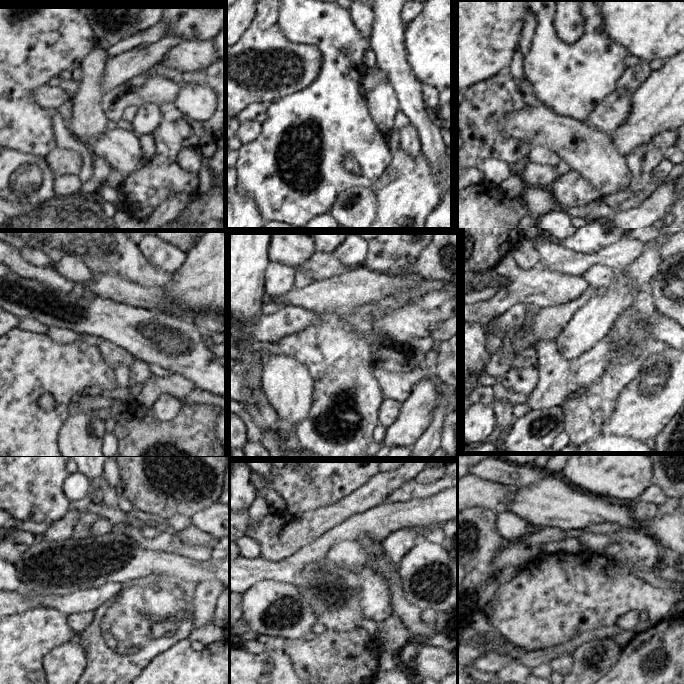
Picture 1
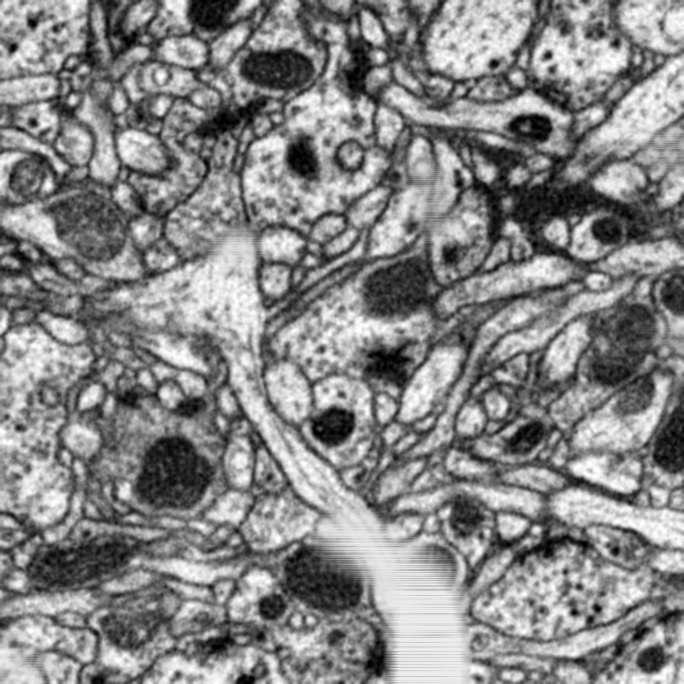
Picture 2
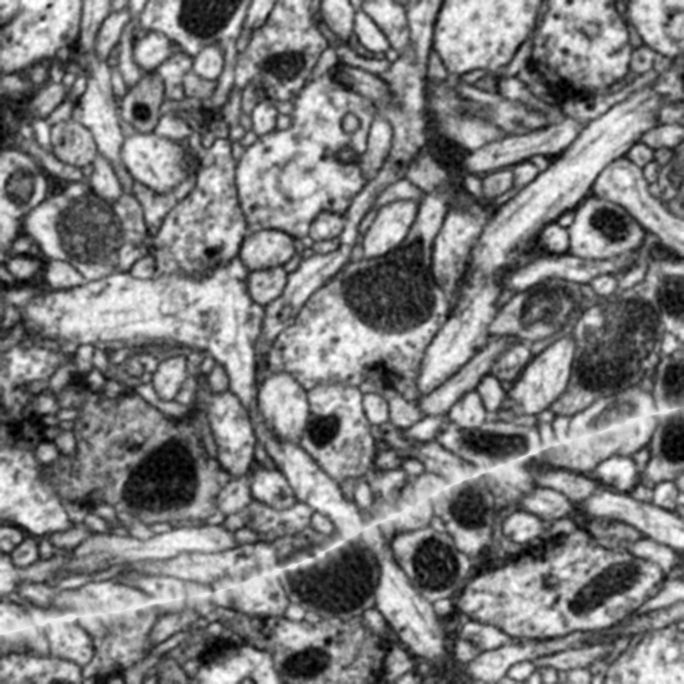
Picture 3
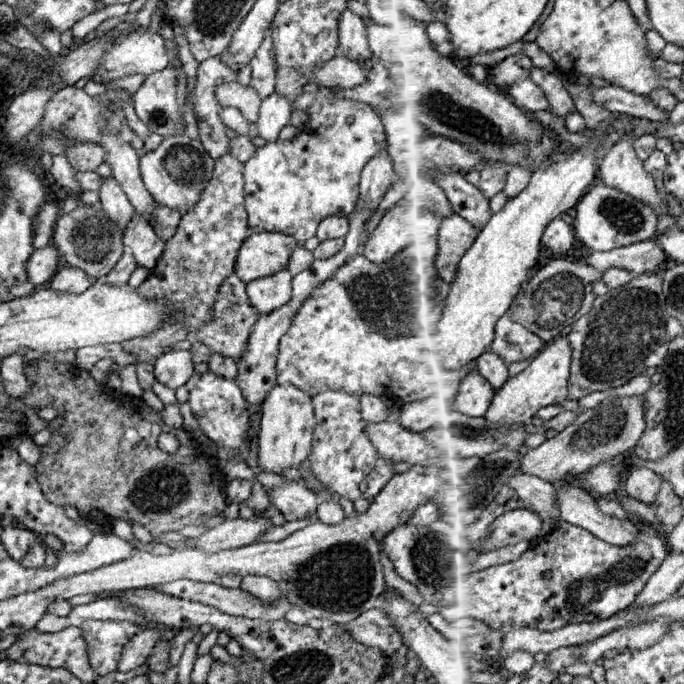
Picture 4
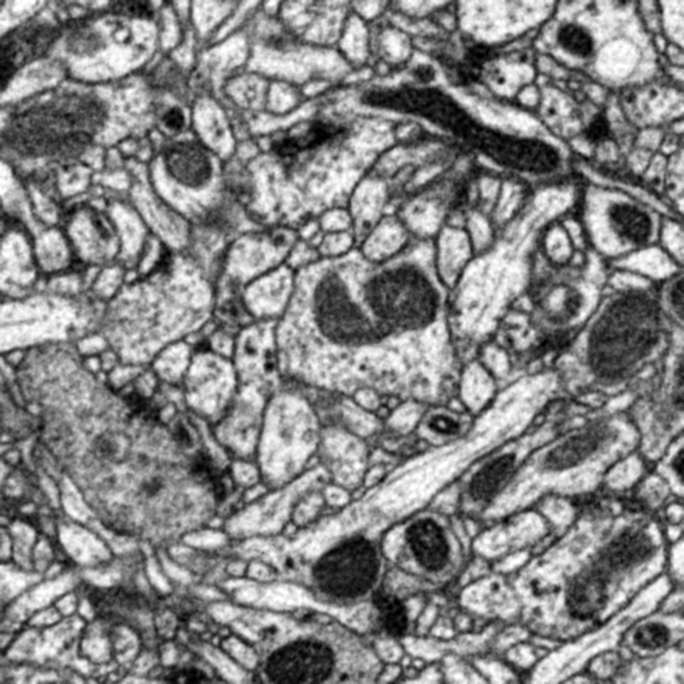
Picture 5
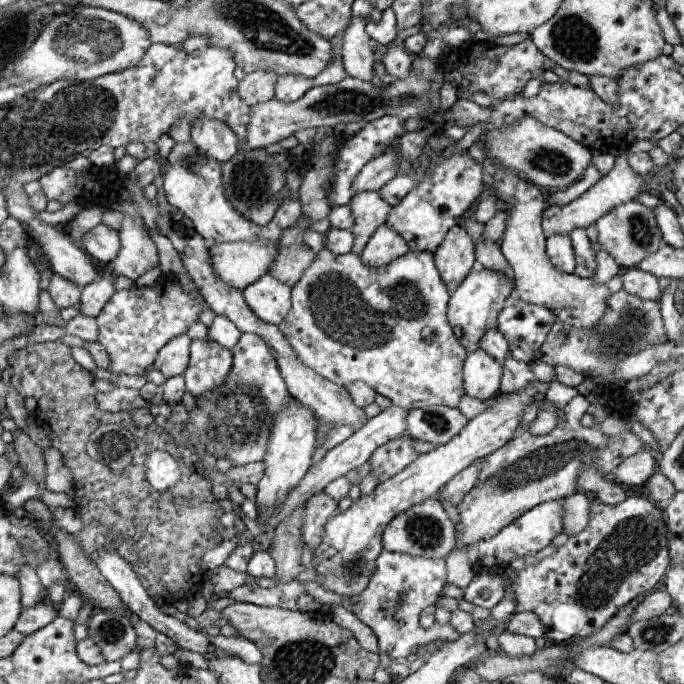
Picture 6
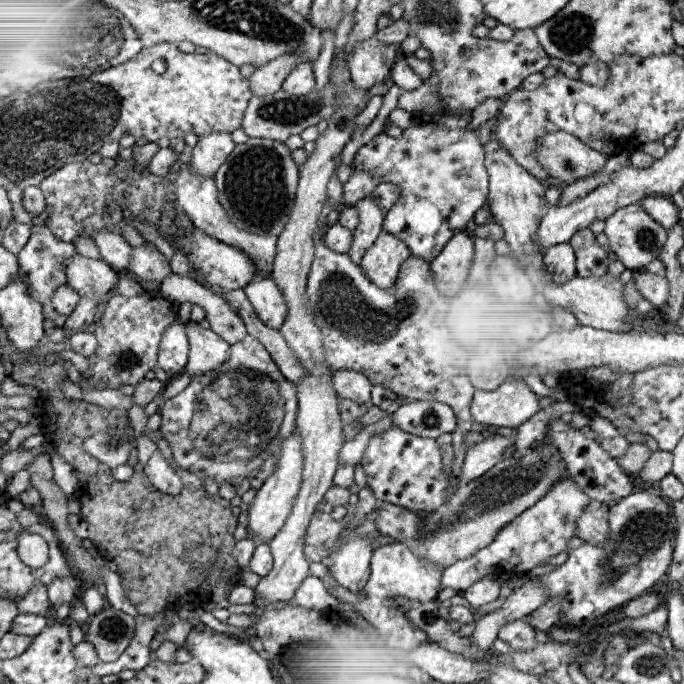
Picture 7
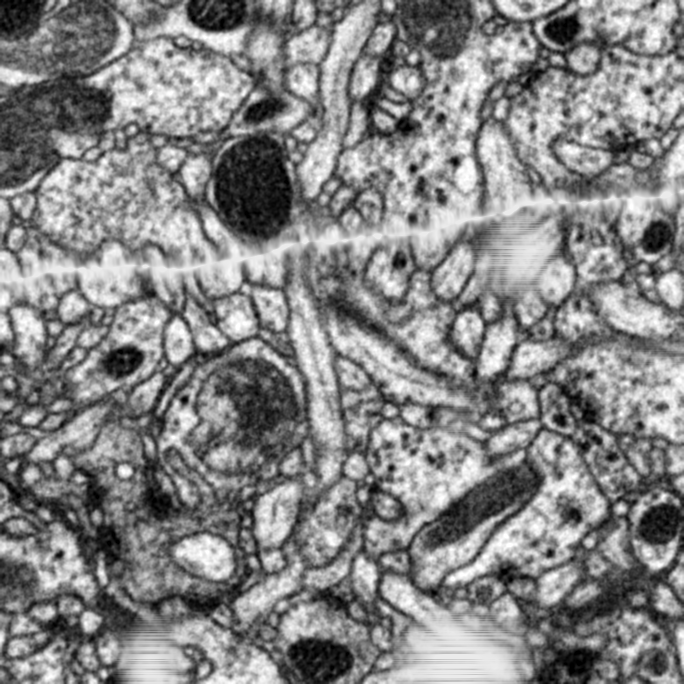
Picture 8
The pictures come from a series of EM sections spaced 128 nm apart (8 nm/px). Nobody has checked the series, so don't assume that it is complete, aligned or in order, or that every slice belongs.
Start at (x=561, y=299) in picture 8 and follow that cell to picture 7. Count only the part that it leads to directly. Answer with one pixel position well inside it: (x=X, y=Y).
(x=560, y=264)

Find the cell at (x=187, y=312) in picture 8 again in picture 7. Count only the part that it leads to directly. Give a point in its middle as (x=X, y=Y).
(x=207, y=351)

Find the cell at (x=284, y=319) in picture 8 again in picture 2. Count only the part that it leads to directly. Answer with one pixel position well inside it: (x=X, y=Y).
(x=275, y=279)

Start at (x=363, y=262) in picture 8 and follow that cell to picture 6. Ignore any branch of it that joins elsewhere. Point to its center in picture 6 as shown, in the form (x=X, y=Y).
(x=370, y=211)

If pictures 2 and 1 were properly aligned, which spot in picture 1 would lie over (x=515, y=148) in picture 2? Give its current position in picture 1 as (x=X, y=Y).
(x=518, y=150)

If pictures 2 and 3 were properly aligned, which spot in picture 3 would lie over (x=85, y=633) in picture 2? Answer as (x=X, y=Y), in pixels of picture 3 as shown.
(x=89, y=631)

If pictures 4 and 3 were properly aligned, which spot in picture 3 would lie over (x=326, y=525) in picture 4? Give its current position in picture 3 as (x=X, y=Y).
(x=322, y=521)

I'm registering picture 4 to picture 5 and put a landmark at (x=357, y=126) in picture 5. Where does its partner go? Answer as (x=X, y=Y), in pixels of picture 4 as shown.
(x=357, y=131)

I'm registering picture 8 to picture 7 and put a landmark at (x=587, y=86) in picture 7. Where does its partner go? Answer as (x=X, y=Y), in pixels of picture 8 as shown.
(x=582, y=87)

